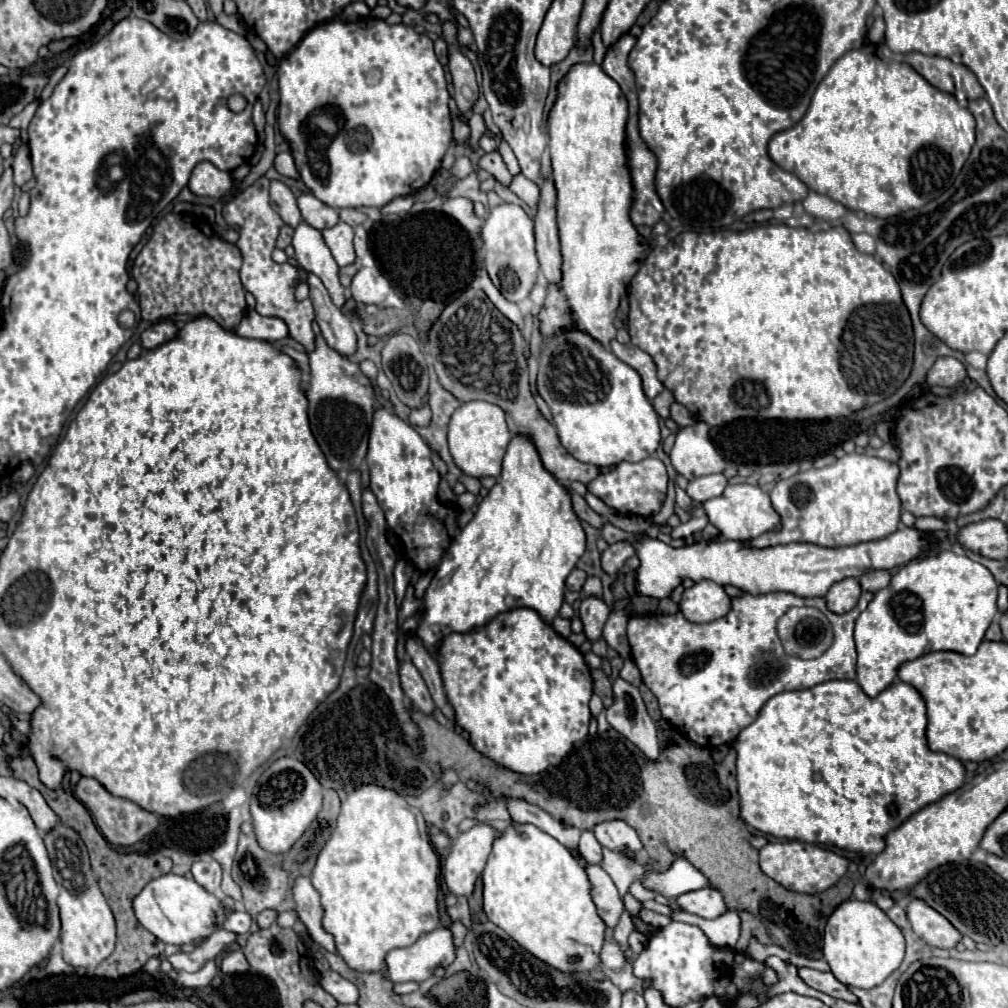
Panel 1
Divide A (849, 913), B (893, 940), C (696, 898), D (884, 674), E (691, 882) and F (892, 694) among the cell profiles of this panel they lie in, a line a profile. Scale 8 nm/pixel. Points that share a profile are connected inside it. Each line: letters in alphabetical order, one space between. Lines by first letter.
A B
C
D
E
F

